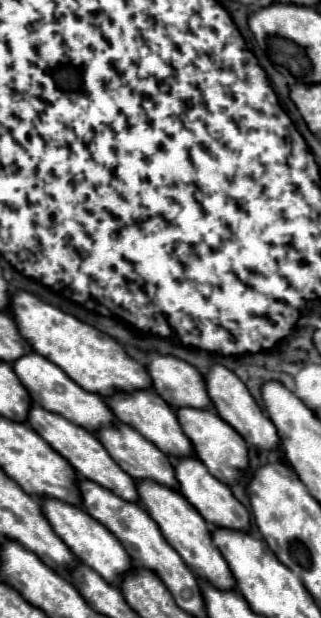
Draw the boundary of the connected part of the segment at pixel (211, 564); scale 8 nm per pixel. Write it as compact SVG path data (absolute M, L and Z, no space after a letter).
M140 479L136 481L138 491L138 503L150 513L150 517L158 523L164 539L180 553L184 563L190 567L190 571L202 579L210 579L214 587L234 587L234 577L228 569L228 563L224 561L218 547L214 547L210 539L208 523L202 519L202 515L186 501L186 497L180 491L174 491L166 485L160 485L152 479Z

